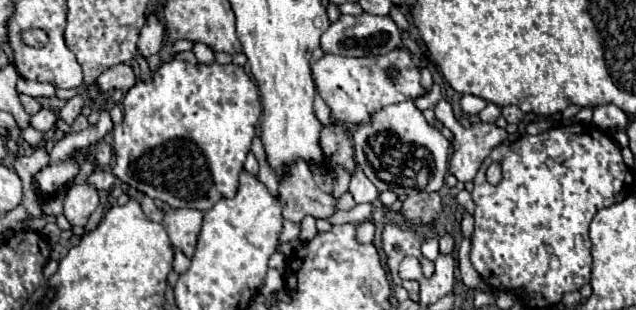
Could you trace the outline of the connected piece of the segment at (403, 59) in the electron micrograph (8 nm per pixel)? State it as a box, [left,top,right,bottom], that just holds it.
[312,49,426,125]

